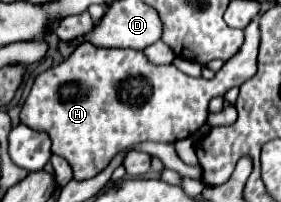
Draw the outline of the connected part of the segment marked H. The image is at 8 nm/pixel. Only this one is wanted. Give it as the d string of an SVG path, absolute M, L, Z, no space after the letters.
M253 19L245 27L245 41L241 51L233 59L225 61L215 79L195 79L179 71L175 65L153 65L149 59L135 49L103 49L93 43L81 43L75 51L59 65L47 69L35 77L29 97L21 109L21 123L33 131L47 133L51 139L51 153L63 157L77 181L91 179L101 173L111 159L137 143L143 141L161 141L175 143L193 135L207 119L207 105L211 97L225 95L231 87L239 87L257 73L257 47L259 47L259 19Z

